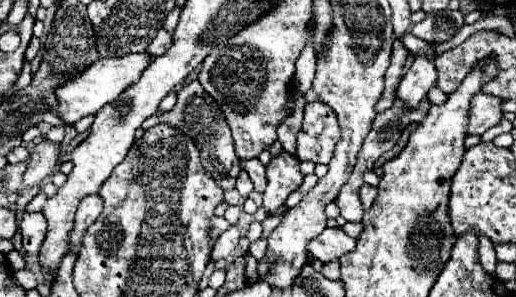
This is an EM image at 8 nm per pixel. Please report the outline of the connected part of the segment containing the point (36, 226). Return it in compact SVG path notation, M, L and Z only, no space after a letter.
M24 213L20 221L20 231L22 231L22 243L24 249L32 255L36 255L44 243L46 237L46 217L42 213Z

